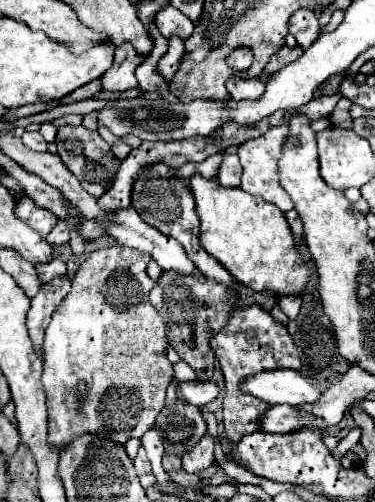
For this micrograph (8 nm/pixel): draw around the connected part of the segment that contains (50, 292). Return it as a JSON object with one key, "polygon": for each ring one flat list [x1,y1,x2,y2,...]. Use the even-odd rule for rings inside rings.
{"polygon":[[56,276,48,284,42,284,38,294,32,298,32,308,28,310,28,330,32,332,30,336,34,344,40,344,44,330,50,324,52,312,68,294,68,290,70,290,70,280]]}

